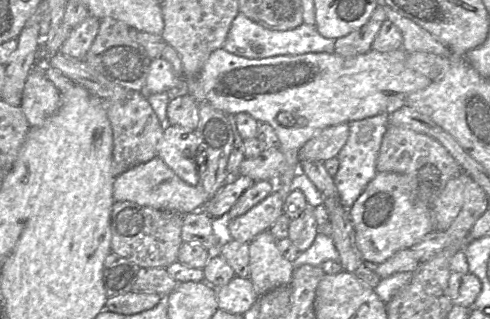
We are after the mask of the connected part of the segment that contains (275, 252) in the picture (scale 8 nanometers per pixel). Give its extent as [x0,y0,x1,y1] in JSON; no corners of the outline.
[249,230,294,297]

